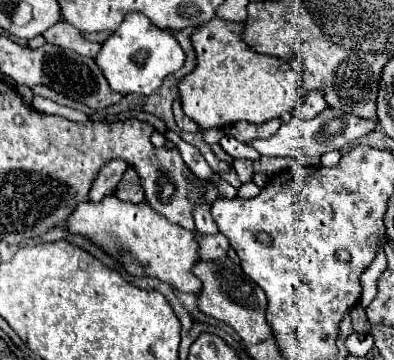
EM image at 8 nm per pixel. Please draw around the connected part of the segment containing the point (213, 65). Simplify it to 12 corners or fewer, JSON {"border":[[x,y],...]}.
{"border":[[212,18],[178,82],[200,128],[262,124],[298,106],[300,66]]}

